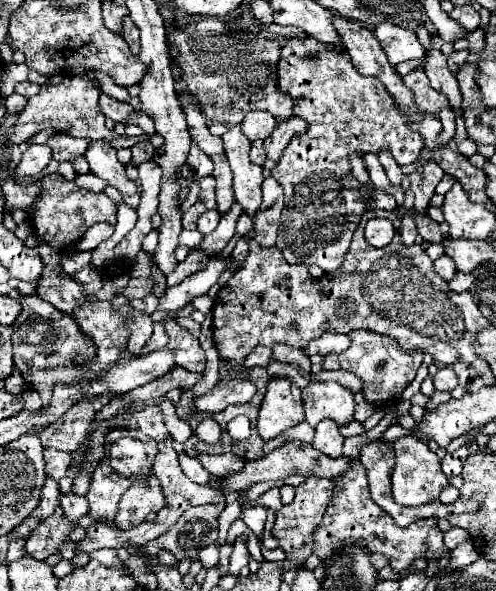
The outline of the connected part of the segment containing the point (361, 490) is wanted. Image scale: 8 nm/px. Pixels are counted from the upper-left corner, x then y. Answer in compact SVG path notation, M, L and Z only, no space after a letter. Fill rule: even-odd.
M352 460L352 468L338 480L334 480L334 500L328 506L320 526L314 532L314 554L318 554L324 562L336 554L344 544L360 544L366 546L370 552L382 552L388 560L394 572L402 572L408 568L416 558L434 558L440 556L438 568L448 566L448 548L442 542L442 532L438 528L438 520L424 518L408 528L400 528L394 524L394 520L370 498L368 478L366 470L360 460Z

